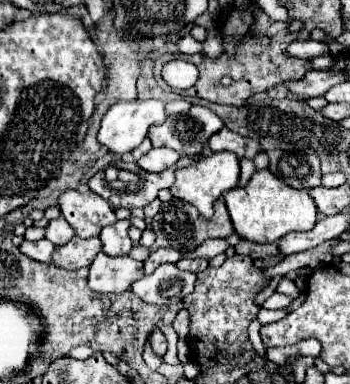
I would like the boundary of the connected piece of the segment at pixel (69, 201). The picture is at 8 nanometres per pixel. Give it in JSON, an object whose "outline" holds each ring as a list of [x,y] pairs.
{"outline":[[[69,189],[61,193],[59,207],[65,221],[75,229],[77,237],[95,237],[105,225],[117,221],[109,203],[103,197],[87,191]]]}

